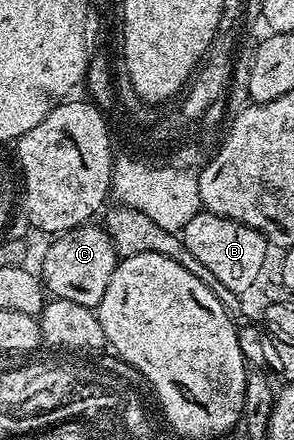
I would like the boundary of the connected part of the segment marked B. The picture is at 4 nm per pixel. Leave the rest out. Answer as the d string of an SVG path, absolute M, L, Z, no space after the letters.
M201 211L186 223L182 238L194 258L198 259L215 278L230 291L244 295L248 288L260 277L264 269L264 260L268 257L268 240L254 227L246 227L234 219Z

